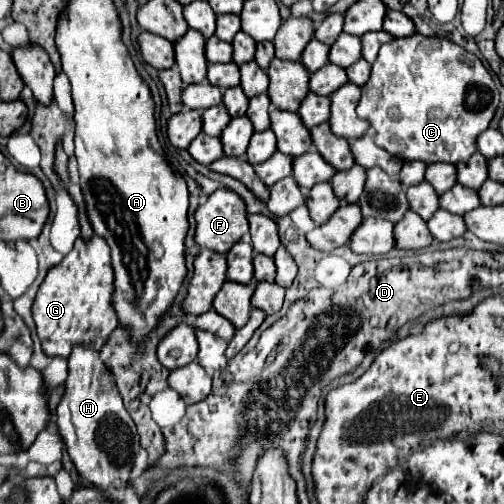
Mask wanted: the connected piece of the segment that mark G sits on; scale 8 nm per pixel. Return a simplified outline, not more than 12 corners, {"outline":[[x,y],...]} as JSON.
{"outline":[[100,236],[78,238],[32,304],[44,354],[100,352],[120,324]]}

